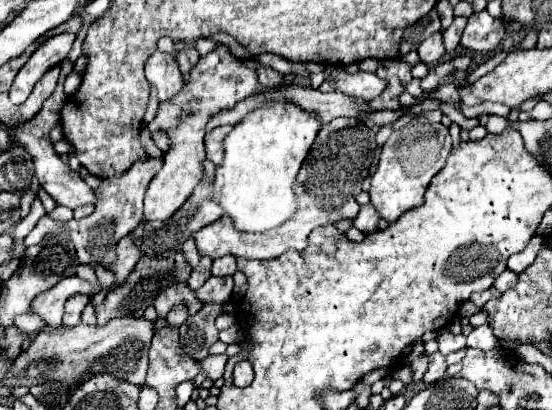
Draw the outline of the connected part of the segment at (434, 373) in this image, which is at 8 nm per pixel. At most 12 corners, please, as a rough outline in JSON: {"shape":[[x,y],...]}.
{"shape":[[440,352],[430,354],[424,384],[444,376],[446,364]]}

